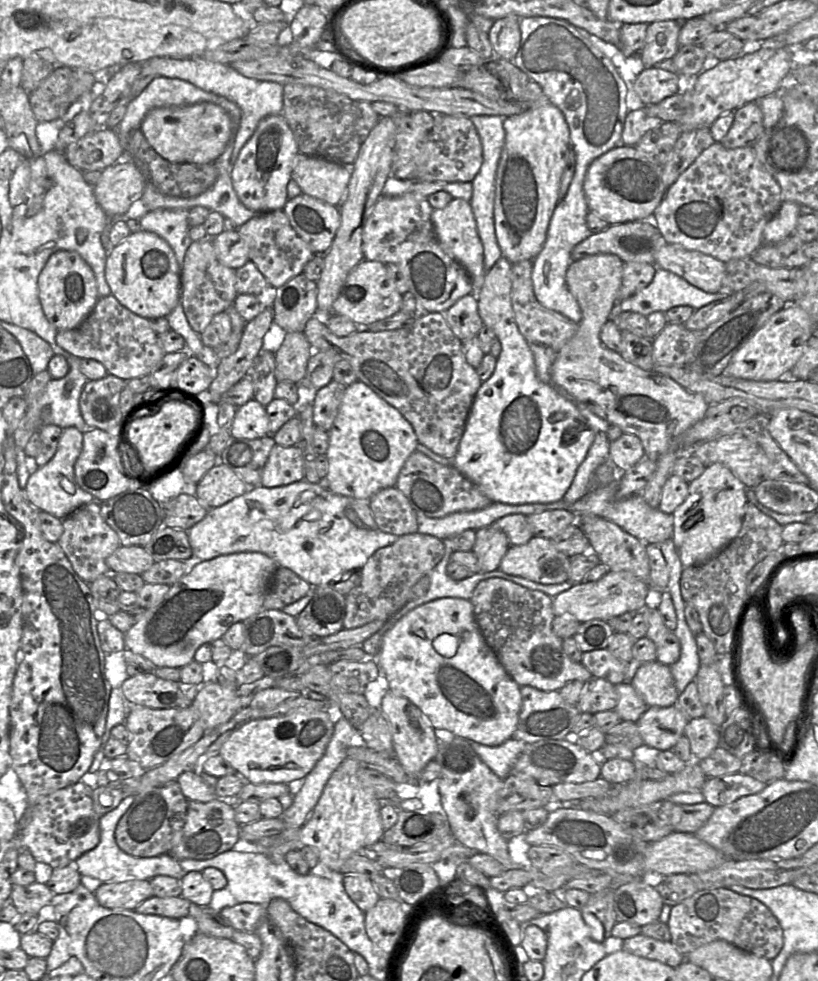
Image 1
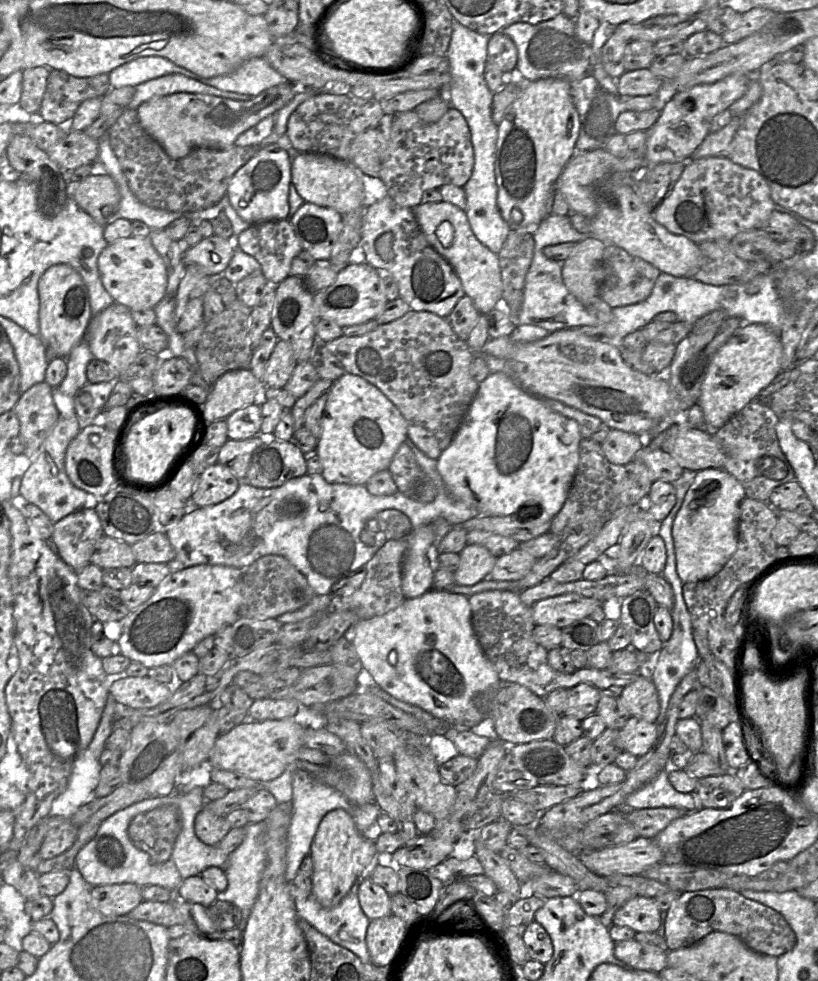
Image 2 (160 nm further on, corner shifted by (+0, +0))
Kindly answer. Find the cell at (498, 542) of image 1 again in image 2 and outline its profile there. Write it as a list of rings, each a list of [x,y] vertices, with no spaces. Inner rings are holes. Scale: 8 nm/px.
[[[478,544],[466,545],[459,552],[460,562],[454,570],[455,583],[463,586],[474,585],[486,578],[494,567],[496,559],[489,550]]]

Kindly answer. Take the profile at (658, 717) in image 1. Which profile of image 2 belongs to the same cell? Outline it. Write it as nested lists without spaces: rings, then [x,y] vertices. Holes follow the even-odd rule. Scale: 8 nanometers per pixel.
[[[631,716],[620,729],[620,746],[622,750],[636,757],[645,755],[655,744],[657,738],[657,724],[637,717]]]

